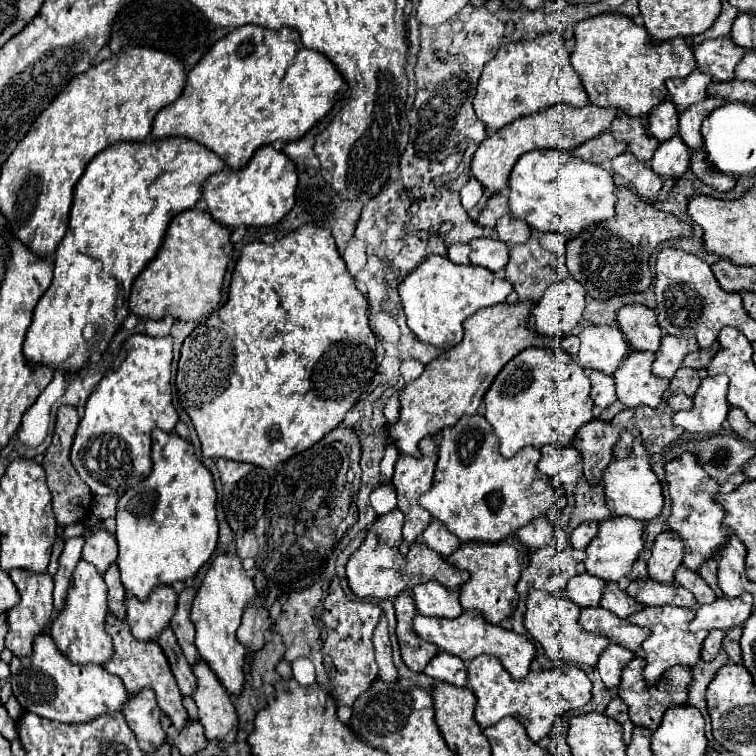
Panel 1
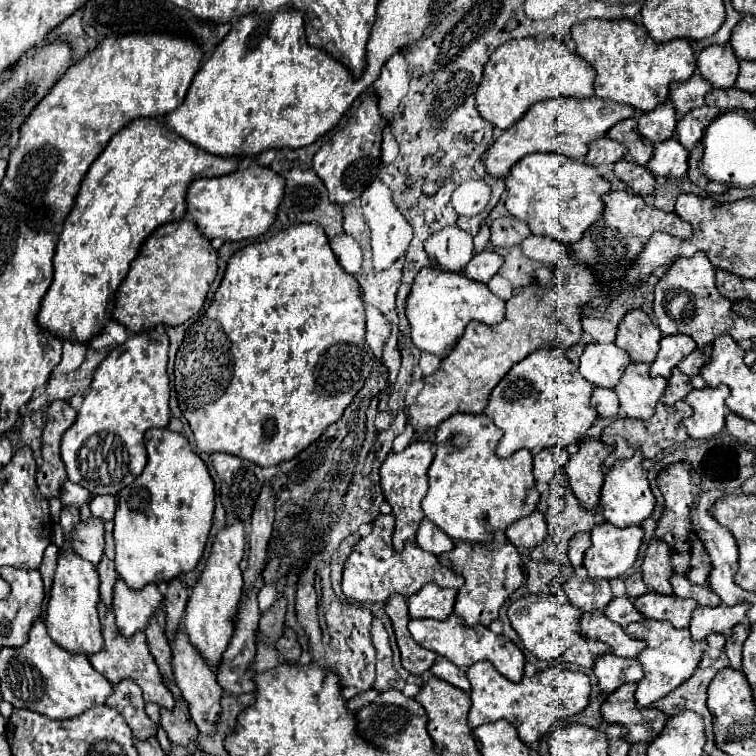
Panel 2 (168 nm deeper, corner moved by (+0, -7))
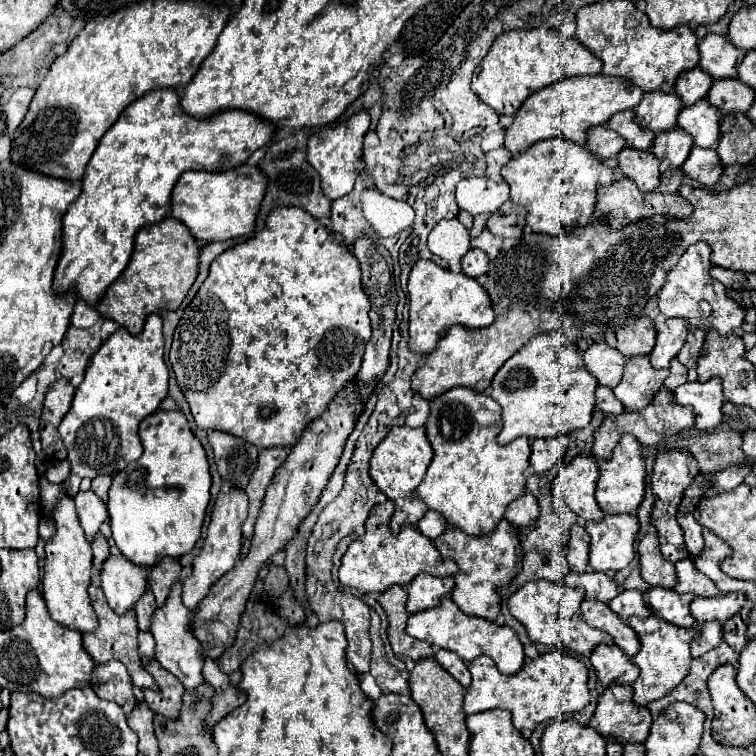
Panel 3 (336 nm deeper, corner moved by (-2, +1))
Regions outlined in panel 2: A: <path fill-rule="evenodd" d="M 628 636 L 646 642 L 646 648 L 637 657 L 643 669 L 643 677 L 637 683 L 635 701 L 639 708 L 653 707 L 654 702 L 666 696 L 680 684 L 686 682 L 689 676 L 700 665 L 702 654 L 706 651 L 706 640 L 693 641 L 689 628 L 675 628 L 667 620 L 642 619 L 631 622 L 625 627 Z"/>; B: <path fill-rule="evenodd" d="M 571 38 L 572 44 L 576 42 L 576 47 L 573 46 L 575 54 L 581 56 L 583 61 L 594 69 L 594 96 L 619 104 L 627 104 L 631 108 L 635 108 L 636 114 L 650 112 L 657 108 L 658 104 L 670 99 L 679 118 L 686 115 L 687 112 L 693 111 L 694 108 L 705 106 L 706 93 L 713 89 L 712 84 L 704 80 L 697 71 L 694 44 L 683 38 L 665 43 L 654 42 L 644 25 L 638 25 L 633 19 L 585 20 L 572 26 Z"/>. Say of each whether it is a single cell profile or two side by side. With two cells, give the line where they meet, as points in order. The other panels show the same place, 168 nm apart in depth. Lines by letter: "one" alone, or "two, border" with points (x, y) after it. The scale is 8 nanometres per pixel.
A: one
B: two, border (697, 72), (683, 81), (674, 80), (668, 87), (669, 98)

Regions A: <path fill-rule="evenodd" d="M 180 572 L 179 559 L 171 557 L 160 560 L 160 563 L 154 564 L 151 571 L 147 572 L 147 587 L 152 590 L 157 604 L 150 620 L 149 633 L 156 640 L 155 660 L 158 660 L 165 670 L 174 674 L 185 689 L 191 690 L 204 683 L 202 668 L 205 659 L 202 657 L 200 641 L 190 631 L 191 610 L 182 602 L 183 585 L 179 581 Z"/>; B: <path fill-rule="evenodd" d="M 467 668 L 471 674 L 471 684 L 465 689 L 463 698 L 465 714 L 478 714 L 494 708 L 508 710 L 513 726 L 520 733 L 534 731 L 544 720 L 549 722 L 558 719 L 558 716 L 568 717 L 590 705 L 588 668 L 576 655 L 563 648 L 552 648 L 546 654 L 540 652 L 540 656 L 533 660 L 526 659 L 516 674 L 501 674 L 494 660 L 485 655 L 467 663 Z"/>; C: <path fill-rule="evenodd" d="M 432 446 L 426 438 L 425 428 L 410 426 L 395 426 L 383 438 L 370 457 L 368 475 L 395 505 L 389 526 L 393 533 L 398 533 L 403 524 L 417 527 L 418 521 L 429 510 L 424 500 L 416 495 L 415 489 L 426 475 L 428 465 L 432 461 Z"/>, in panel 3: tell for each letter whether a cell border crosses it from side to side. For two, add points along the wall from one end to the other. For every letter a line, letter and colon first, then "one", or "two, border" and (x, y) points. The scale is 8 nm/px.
A: two, border (178, 581), (170, 587), (163, 603), (157, 607)
B: one
C: one

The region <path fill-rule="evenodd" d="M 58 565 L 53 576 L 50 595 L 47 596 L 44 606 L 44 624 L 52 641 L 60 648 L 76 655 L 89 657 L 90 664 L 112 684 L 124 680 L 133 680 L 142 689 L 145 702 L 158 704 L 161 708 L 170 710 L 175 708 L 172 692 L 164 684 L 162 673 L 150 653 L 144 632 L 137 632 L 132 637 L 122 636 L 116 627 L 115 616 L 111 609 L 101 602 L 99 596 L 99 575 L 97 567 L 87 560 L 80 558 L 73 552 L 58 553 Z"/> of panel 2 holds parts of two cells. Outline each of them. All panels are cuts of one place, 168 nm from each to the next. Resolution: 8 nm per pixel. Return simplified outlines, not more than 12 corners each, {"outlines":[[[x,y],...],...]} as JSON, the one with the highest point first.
{"outlines":[[[58,553],[44,624],[76,655],[101,652],[97,567]],[[97,609],[105,643],[89,656],[112,684],[133,680],[145,702],[175,708],[145,633],[122,636]]]}

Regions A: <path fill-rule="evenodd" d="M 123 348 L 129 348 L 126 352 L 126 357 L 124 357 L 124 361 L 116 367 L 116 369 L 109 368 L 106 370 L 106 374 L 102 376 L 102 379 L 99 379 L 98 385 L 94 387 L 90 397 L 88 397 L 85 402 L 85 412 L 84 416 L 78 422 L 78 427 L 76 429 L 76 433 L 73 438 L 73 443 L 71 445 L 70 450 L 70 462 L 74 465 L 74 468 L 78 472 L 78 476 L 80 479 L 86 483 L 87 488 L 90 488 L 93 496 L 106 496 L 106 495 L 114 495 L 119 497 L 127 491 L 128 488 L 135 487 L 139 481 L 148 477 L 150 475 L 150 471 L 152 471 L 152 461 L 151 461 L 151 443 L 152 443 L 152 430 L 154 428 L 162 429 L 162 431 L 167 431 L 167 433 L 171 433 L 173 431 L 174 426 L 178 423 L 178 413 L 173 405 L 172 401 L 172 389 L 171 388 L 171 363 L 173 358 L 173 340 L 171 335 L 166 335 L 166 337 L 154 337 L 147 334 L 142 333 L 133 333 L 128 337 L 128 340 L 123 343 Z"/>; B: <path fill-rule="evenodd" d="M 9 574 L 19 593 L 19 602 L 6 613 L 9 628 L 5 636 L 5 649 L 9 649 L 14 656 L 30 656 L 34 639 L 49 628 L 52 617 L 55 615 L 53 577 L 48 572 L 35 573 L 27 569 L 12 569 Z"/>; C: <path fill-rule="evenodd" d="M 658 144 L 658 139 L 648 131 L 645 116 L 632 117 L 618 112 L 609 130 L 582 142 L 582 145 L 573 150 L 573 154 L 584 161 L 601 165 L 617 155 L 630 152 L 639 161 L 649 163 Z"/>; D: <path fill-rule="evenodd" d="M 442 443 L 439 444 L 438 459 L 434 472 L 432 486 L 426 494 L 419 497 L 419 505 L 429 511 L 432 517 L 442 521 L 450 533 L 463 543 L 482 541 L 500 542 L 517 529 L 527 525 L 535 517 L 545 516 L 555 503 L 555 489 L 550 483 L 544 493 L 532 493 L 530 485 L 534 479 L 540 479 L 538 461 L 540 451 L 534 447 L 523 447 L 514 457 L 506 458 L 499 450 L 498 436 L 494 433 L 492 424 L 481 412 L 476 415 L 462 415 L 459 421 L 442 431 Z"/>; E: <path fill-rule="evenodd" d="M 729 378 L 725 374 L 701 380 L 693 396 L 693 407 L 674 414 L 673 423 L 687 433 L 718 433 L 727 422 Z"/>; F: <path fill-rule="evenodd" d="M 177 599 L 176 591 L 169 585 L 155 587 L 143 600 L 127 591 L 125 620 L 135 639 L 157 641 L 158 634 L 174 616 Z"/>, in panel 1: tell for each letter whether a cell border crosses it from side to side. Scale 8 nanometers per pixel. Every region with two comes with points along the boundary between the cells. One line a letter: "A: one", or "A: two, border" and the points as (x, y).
A: one
B: one
C: two, border (609, 129), (609, 132), (618, 141), (622, 141), (627, 146), (627, 151)
D: one
E: one
F: one

